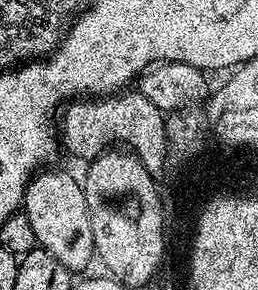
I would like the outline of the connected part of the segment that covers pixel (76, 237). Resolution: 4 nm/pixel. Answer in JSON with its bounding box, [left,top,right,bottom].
[22,171,96,274]

